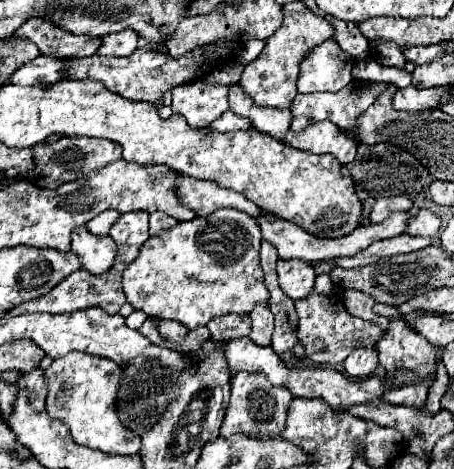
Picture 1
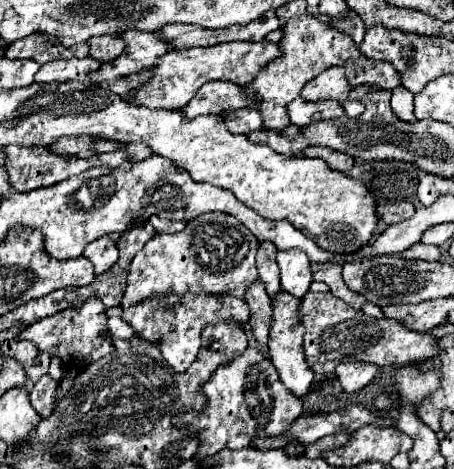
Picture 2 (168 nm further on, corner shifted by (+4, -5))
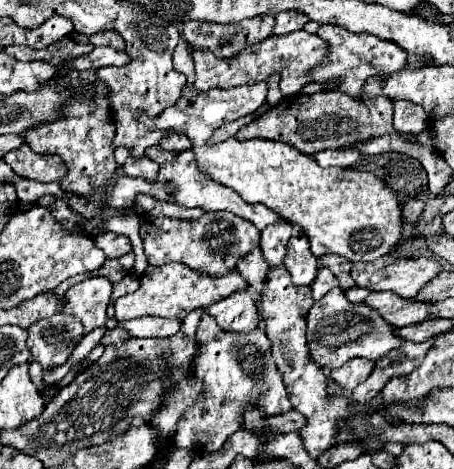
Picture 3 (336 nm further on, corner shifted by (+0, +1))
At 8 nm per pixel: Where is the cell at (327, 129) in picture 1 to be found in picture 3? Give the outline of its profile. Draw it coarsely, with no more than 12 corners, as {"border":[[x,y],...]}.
{"border":[[337,148],[317,152],[319,166],[353,166],[359,150]]}

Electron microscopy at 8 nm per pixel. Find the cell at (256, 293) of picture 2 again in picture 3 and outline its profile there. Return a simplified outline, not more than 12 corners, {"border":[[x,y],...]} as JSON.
{"border":[[261,248],[237,260],[237,272],[261,294],[269,264]]}

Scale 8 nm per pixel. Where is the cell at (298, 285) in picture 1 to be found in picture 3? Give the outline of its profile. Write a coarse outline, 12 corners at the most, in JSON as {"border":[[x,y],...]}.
{"border":[[301,230],[289,238],[283,262],[299,286],[313,284],[319,260]]}

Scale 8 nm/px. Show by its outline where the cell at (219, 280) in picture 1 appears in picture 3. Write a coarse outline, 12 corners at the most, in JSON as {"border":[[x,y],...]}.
{"border":[[231,212],[141,216],[149,264],[227,274],[259,244]]}

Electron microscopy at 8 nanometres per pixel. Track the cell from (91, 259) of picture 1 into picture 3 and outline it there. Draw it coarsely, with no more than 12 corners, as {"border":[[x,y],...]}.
{"border":[[99,234],[95,244],[107,258],[121,258],[133,250],[127,236]]}

